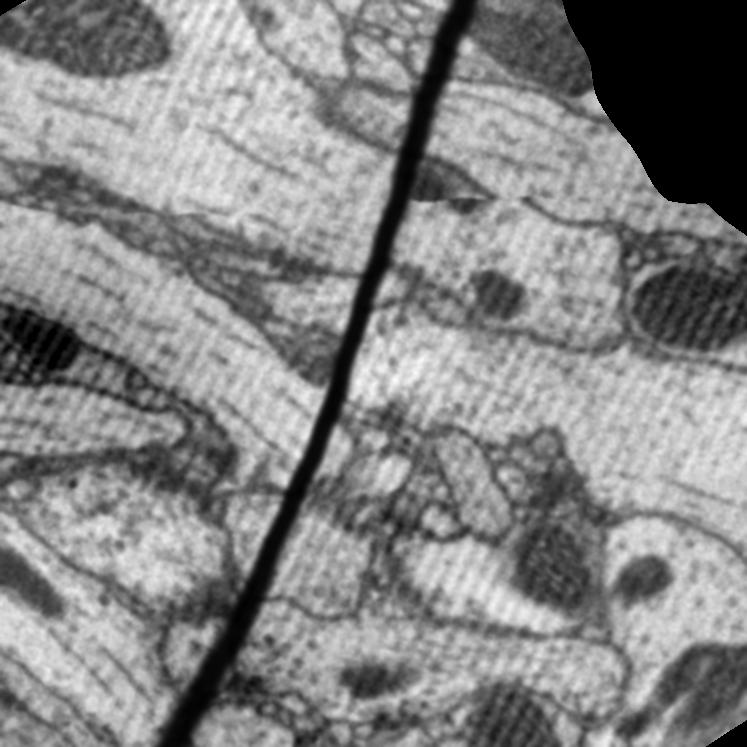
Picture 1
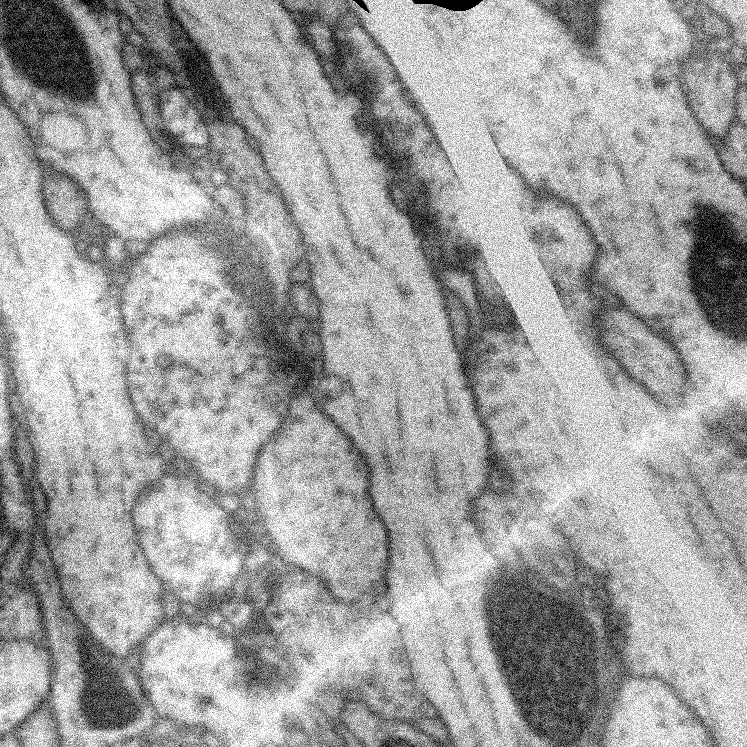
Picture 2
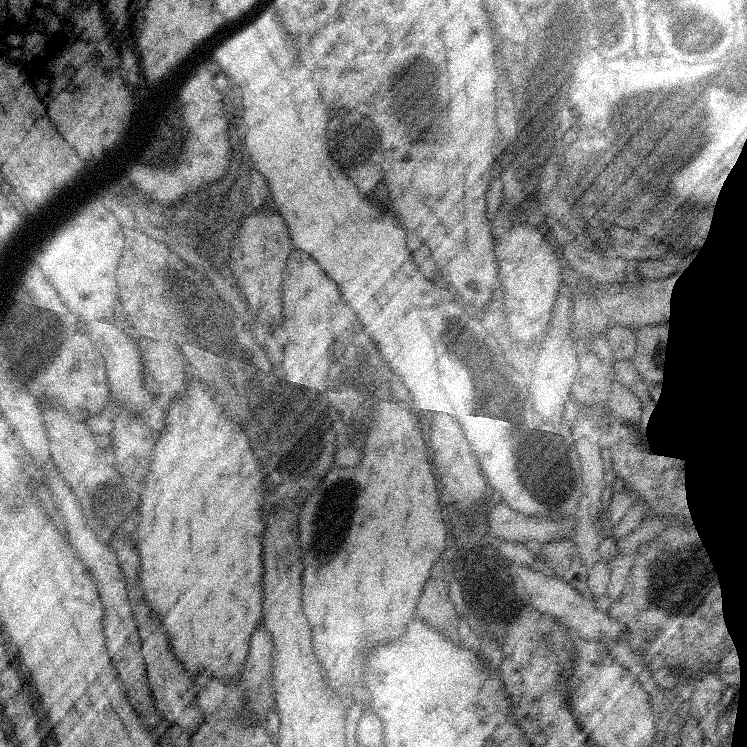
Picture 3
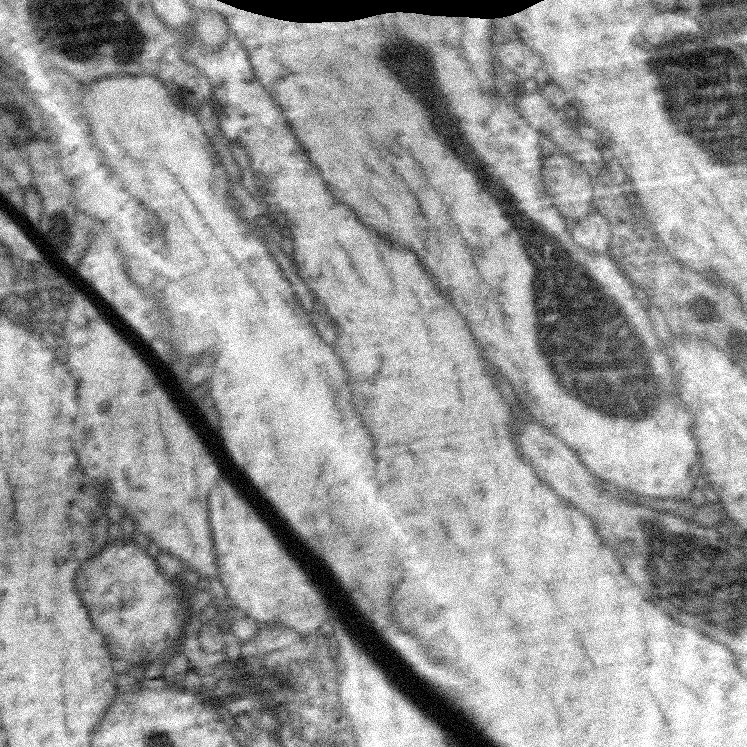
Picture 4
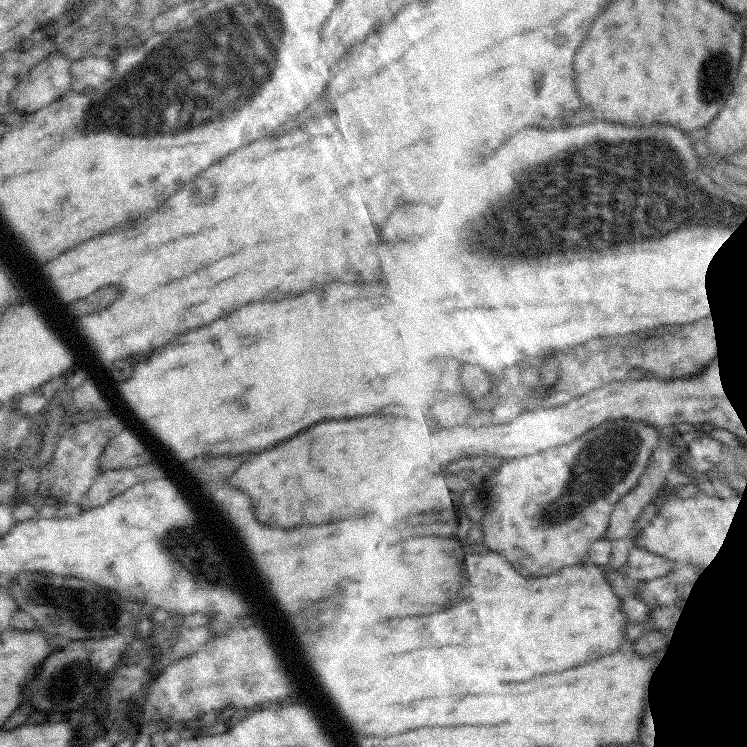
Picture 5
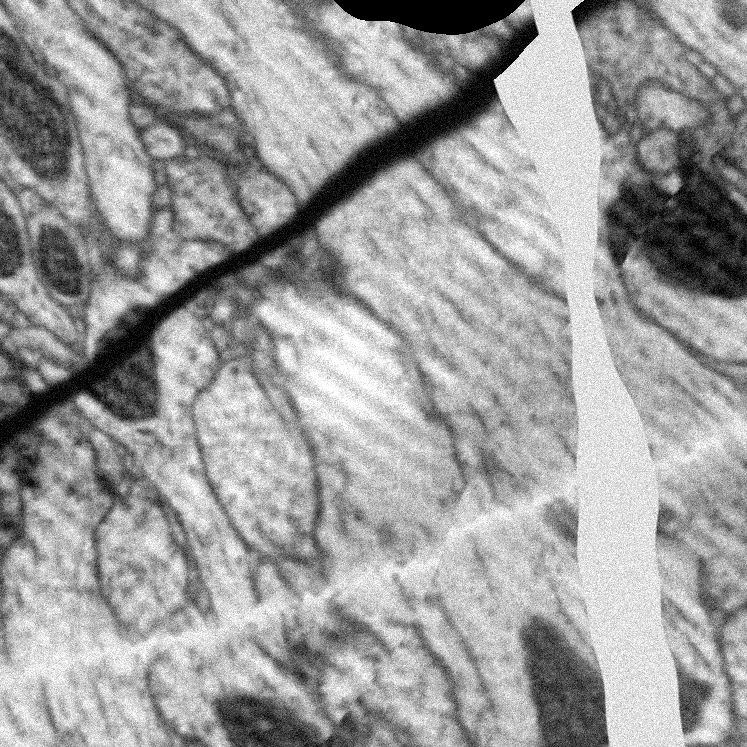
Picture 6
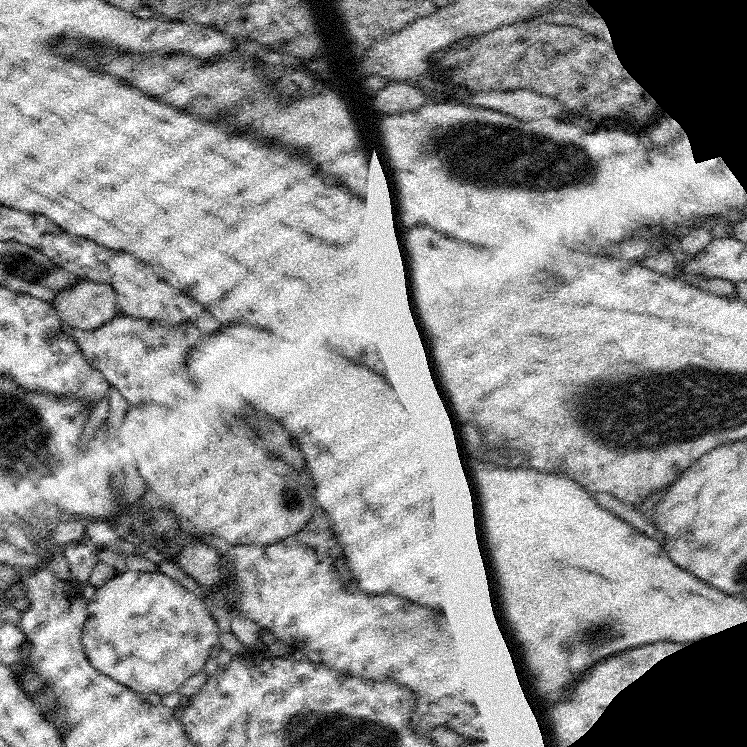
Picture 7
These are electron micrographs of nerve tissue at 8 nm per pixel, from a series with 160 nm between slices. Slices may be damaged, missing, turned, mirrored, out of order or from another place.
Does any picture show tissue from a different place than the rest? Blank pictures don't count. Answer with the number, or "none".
3

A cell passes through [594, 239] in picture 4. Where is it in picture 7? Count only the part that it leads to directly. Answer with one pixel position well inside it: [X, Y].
[399, 99]

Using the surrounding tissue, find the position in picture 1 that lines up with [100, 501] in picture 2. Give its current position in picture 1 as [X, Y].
[151, 700]

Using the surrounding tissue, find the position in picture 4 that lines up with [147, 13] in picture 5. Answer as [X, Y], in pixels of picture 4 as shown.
[663, 296]

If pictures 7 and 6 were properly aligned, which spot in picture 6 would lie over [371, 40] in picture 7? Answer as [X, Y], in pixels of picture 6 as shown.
[674, 107]

